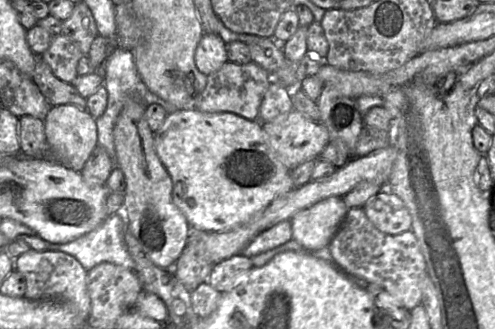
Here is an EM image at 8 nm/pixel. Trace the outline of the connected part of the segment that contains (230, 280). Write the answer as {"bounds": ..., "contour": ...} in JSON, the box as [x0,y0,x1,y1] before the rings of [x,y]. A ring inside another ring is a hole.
{"bounds":[205,255,253,293],"contour":[[[235,255],[215,265],[205,282],[221,293],[229,292],[246,278],[253,267],[251,258]]]}

